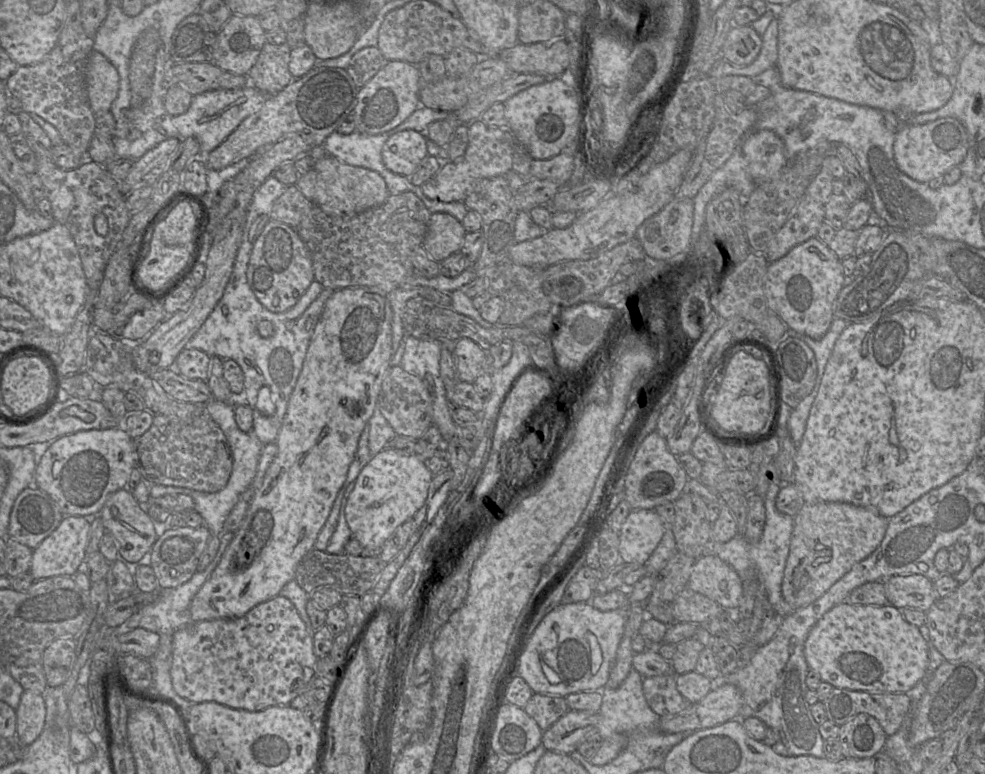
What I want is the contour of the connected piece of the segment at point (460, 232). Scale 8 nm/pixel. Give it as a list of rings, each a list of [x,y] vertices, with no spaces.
[[[435,212],[430,215],[422,246],[427,254],[439,263],[451,254],[460,251],[465,234],[462,222],[454,216]]]

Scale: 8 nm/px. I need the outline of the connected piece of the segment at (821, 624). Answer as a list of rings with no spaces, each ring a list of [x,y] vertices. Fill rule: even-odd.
[[[843,602],[834,606],[809,632],[804,655],[809,669],[817,672],[823,682],[835,688],[870,693],[906,693],[924,677],[929,666],[927,642],[919,628],[907,622],[902,610],[891,604],[873,606]]]

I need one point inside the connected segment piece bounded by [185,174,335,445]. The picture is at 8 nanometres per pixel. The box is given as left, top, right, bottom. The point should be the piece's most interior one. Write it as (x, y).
(271, 366)

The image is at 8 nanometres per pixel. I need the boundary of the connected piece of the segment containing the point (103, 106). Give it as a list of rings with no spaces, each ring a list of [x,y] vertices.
[[[92,51],[86,65],[86,92],[94,114],[110,110],[119,89],[119,74],[100,52]]]

